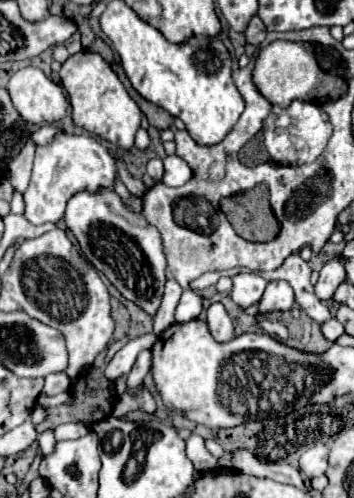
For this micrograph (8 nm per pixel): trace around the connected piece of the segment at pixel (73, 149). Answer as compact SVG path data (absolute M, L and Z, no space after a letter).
M58 132L50 144L36 148L32 178L24 192L26 202L24 216L32 224L58 222L64 216L66 202L68 198L72 198L72 194L76 194L78 190L96 190L98 186L108 186L112 190L114 174L116 162L100 142L96 142L88 134Z

